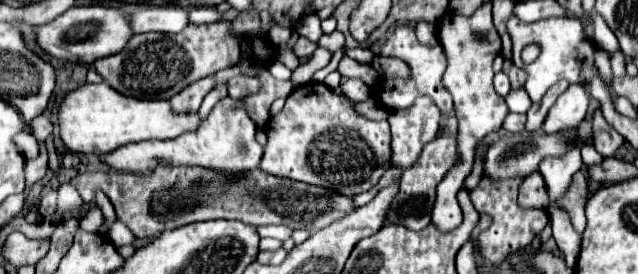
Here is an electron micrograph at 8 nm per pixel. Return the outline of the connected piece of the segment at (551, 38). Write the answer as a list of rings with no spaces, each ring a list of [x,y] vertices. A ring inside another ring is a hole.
[[[512,16],[508,20],[508,34],[512,38],[512,62],[518,68],[526,70],[528,74],[524,90],[528,92],[532,102],[540,102],[546,90],[554,86],[558,80],[568,80],[570,84],[582,84],[586,90],[590,88],[590,80],[594,80],[594,76],[600,76],[600,80],[604,80],[602,72],[594,64],[594,54],[584,54],[586,50],[582,50],[586,36],[578,18],[546,18],[532,24],[524,24]],[[532,42],[536,42],[542,52],[536,62],[524,64],[520,58],[520,52],[526,44],[532,44]]]

